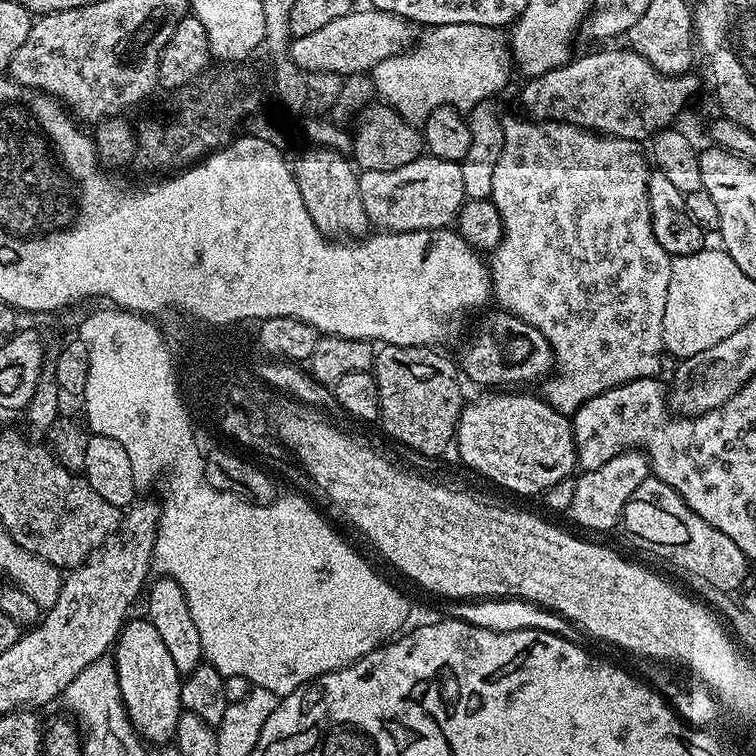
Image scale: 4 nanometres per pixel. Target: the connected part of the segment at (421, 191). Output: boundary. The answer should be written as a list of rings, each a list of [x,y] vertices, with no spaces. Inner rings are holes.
[[[421,154],[414,162],[406,162],[406,166],[398,166],[398,170],[361,171],[359,178],[362,206],[366,206],[369,225],[386,232],[417,232],[449,227],[466,199],[463,167],[457,161],[443,160],[427,154]]]

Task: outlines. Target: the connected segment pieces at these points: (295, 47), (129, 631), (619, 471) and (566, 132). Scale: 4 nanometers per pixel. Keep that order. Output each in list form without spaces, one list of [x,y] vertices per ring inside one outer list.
[[[371,6],[362,8],[342,14],[327,26],[291,41],[289,54],[303,73],[333,72],[342,78],[353,76],[355,72],[368,74],[378,62],[388,60],[412,47],[414,28],[409,21],[389,12],[378,12]]]
[[[147,618],[129,619],[120,630],[114,645],[116,677],[120,687],[120,697],[124,709],[128,711],[128,721],[132,723],[141,741],[164,744],[176,735],[180,706],[180,681],[182,674],[170,658],[170,650],[162,643],[158,630]]]
[[[640,450],[623,452],[610,458],[610,462],[602,462],[602,466],[581,471],[575,477],[570,517],[580,528],[589,528],[592,532],[610,531],[615,524],[617,527],[621,523],[630,494],[634,494],[634,490],[638,490],[638,485],[649,475],[647,455]]]
[[[520,116],[514,117],[513,120],[504,120],[502,158],[498,158],[498,166],[494,166],[494,186],[490,199],[502,218],[504,233],[498,246],[490,253],[491,295],[500,303],[497,305],[503,311],[534,326],[534,330],[538,330],[550,342],[555,374],[547,377],[546,399],[554,410],[571,414],[578,411],[590,398],[616,388],[619,384],[657,375],[660,356],[665,355],[662,314],[666,314],[666,290],[670,290],[670,266],[673,257],[669,256],[666,250],[662,250],[662,246],[658,246],[658,238],[654,238],[648,205],[650,164],[646,156],[644,161],[644,156],[640,153],[641,145],[637,141],[623,140],[617,136],[601,136],[587,128],[566,124],[563,120],[538,120]]]

